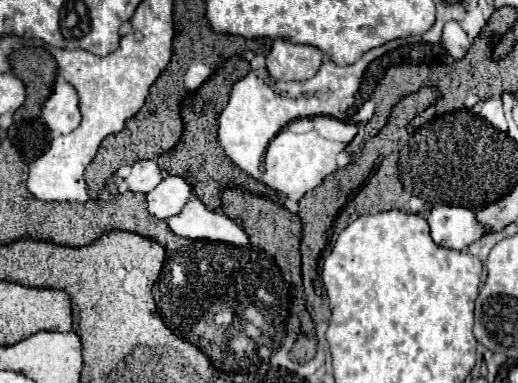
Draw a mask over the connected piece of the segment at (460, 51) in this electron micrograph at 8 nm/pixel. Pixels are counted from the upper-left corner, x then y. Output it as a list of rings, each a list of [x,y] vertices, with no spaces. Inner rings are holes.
[[[448,21],[448,25],[444,25],[442,43],[454,59],[462,59],[466,55],[466,51],[470,49],[470,39],[468,39],[466,31],[460,27],[460,23],[456,23],[456,21]]]

